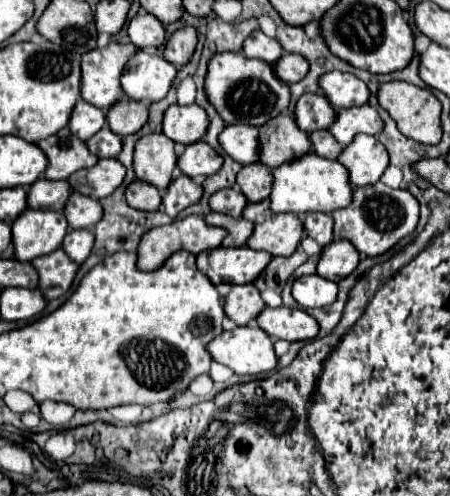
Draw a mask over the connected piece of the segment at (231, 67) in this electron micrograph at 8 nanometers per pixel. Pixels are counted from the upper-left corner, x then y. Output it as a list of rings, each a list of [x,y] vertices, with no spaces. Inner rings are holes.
[[[216,52],[212,56],[208,62],[204,92],[208,102],[216,108],[226,124],[262,126],[288,108],[290,102],[288,86],[276,76],[270,64],[264,60],[246,58],[240,52]]]

